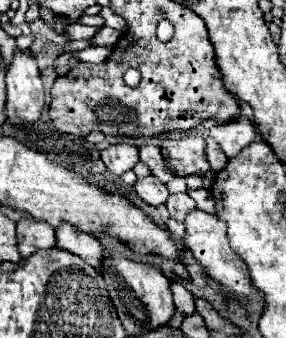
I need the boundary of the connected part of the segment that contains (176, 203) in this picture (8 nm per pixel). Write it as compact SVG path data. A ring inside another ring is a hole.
M183 192L183 194L171 194L171 196L167 198L165 206L167 206L169 214L171 214L175 220L181 220L181 222L183 222L185 216L195 208L195 202L193 202L193 198L189 198L187 192Z

